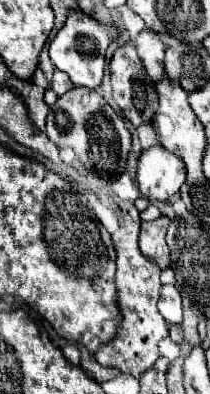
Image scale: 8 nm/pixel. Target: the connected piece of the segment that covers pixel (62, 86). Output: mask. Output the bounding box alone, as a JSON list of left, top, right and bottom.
[52,70,74,96]

